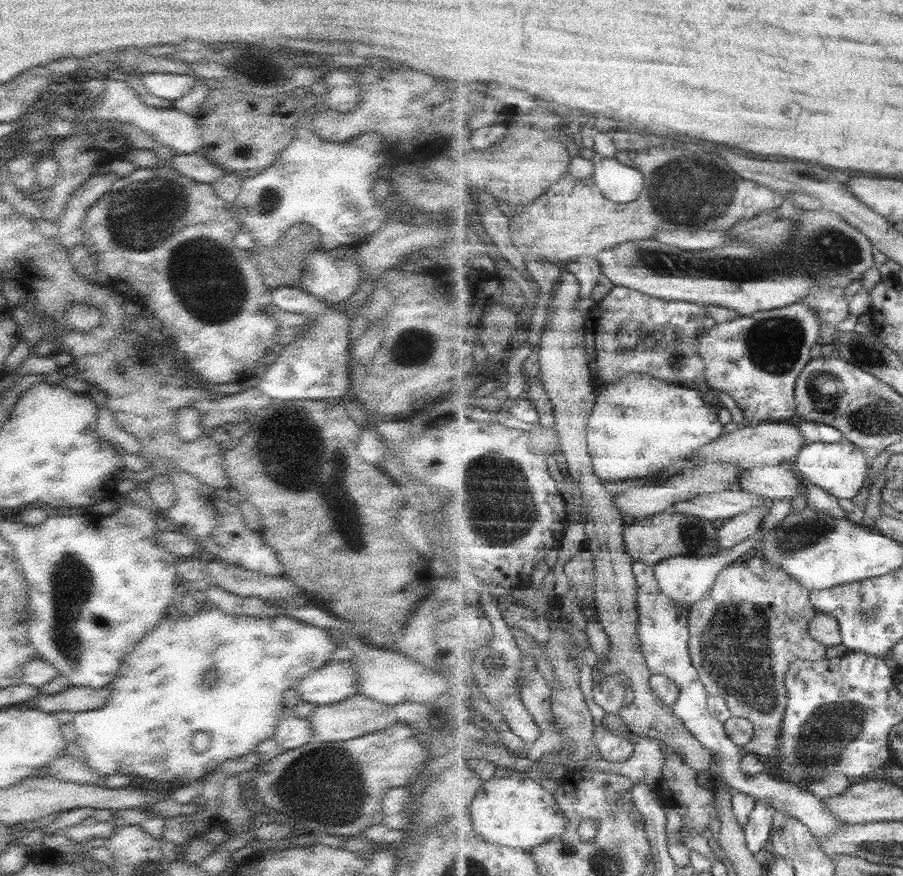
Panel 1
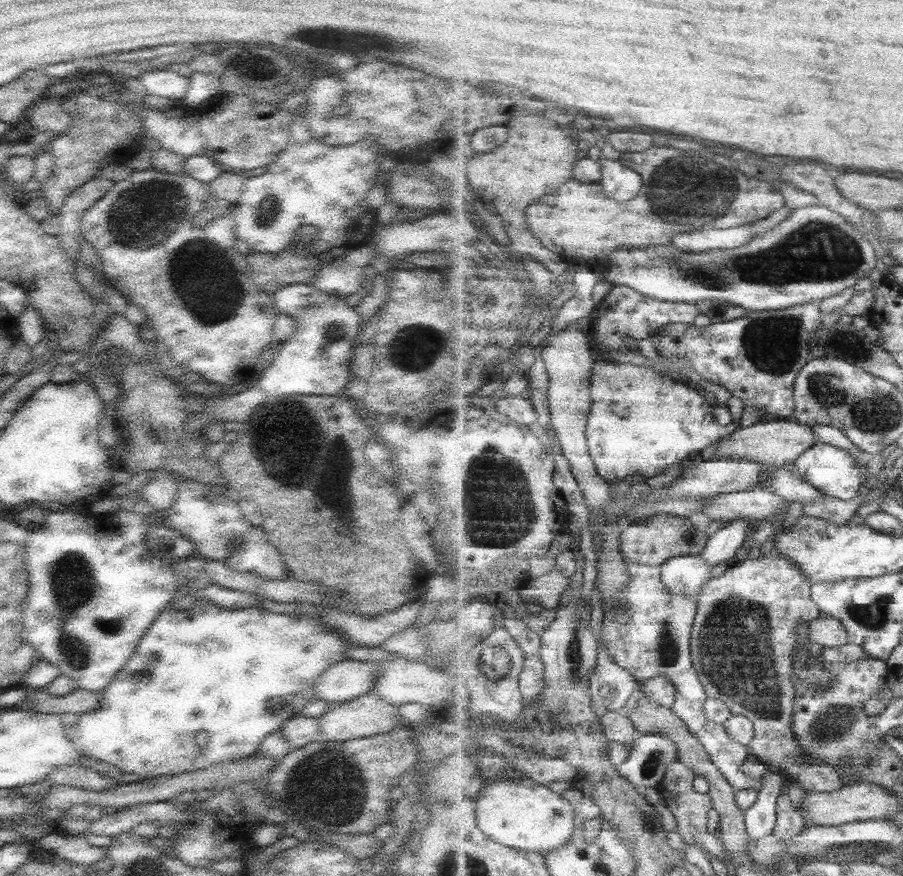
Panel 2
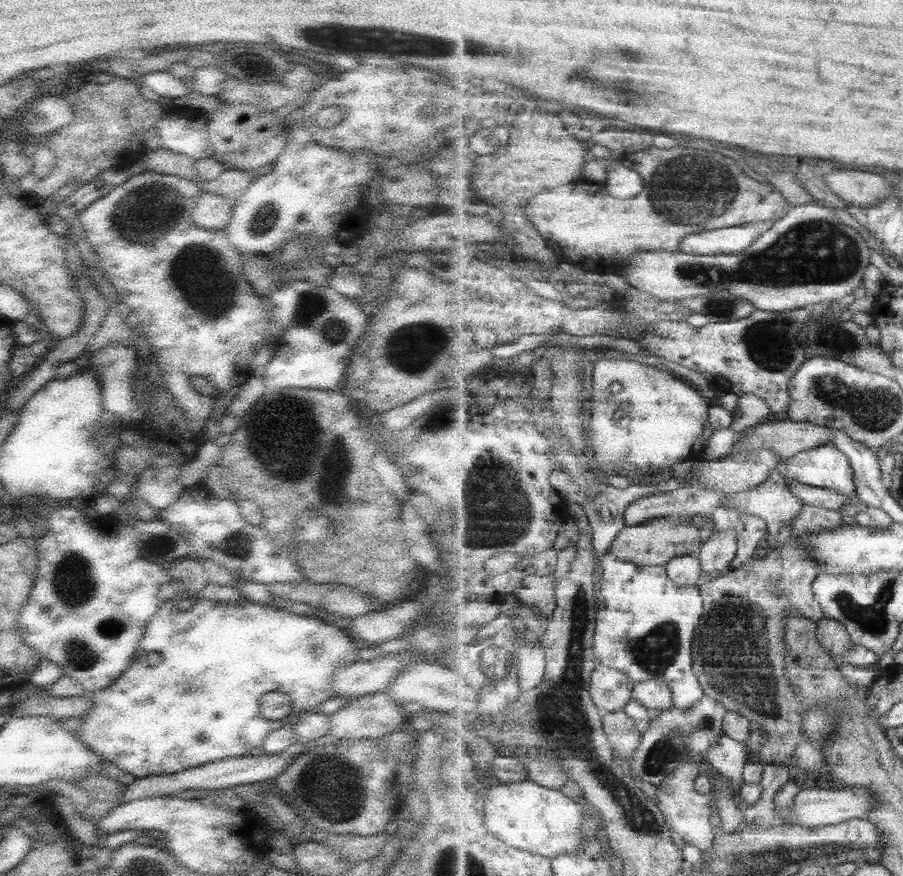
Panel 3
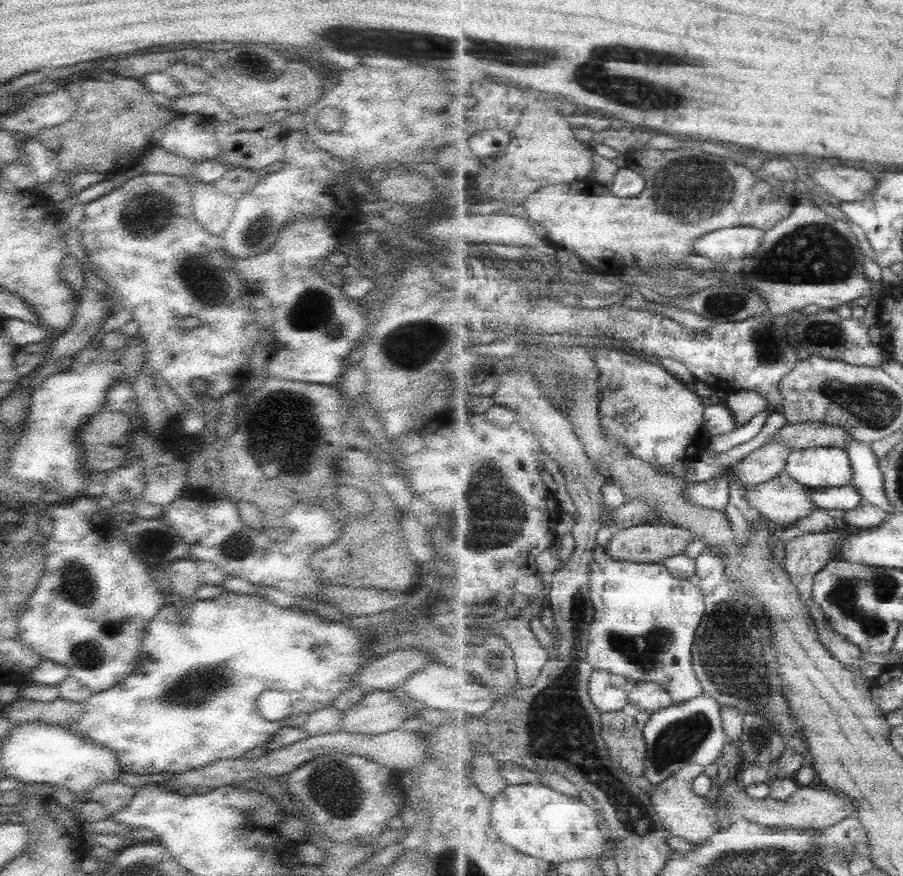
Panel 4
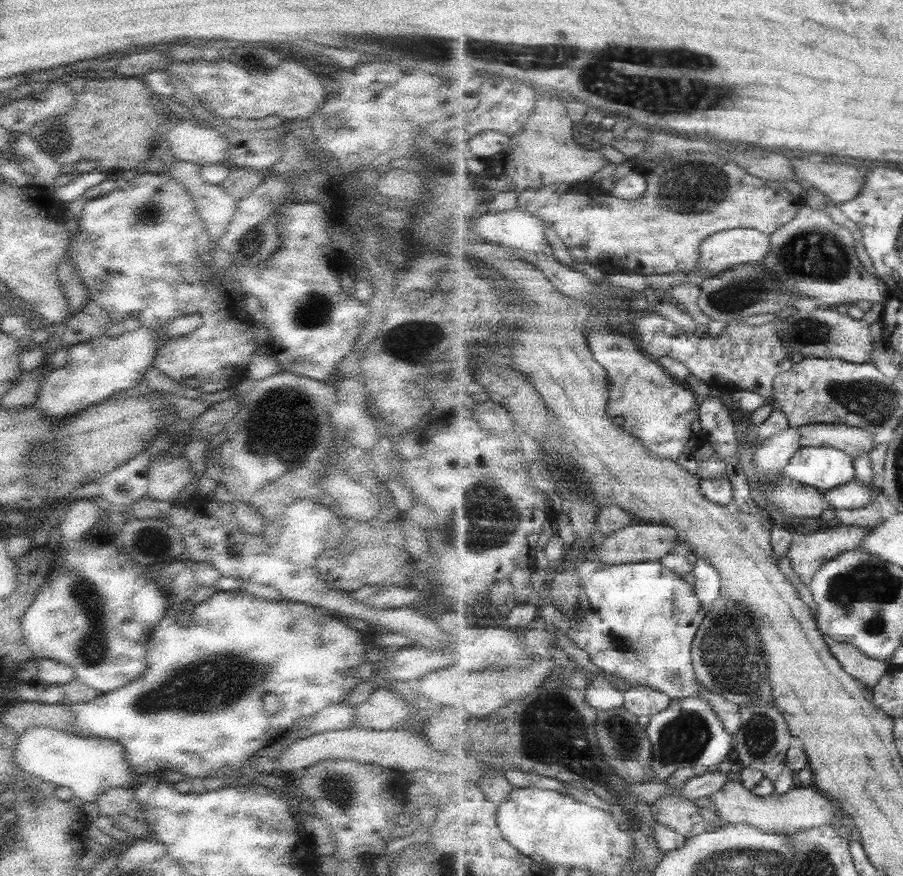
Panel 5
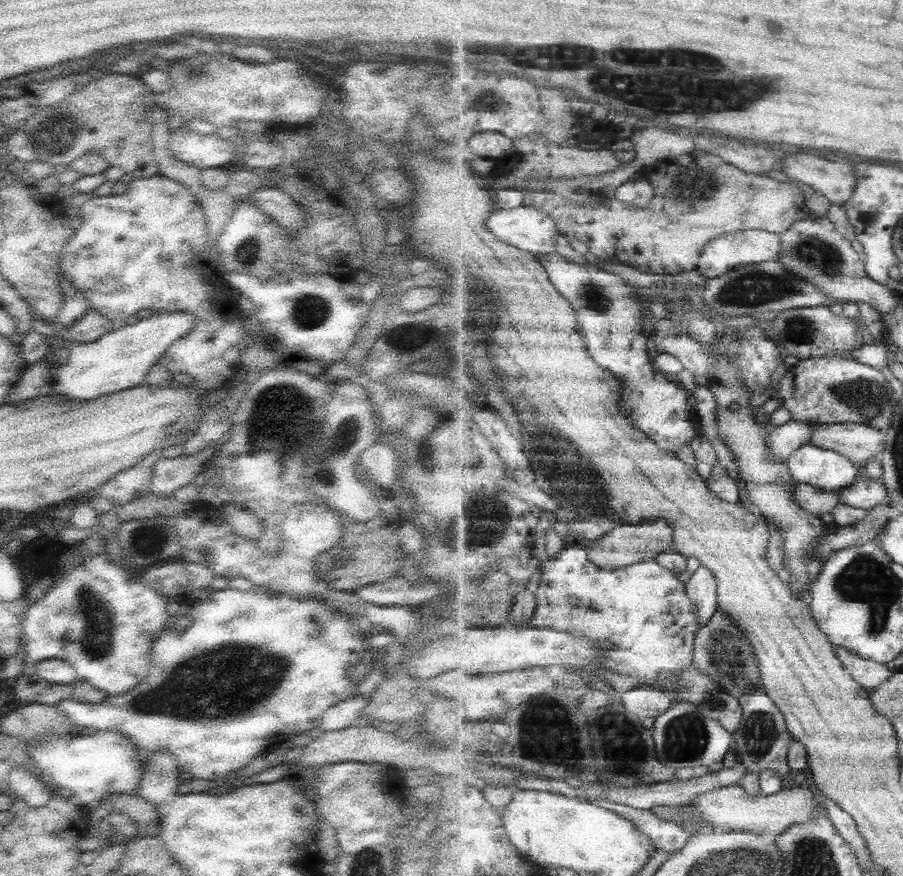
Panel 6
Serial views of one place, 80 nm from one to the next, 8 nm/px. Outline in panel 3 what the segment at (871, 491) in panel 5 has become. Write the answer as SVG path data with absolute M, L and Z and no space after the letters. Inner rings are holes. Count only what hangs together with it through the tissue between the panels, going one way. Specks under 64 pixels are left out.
M788 479L788 483L792 491L804 504L820 506L821 508L828 508L829 510L839 510L842 506L850 504L852 497L855 497L842 495L834 490L807 486L807 484L801 484L798 480Z

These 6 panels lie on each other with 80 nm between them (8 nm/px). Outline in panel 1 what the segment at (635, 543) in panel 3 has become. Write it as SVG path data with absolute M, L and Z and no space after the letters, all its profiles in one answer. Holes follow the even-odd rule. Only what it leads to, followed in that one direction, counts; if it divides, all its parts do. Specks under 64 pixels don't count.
M663 511L638 521L628 522L624 532L624 544L635 561L655 567L671 557L700 557L719 553L718 530L713 521L683 513L669 514Z

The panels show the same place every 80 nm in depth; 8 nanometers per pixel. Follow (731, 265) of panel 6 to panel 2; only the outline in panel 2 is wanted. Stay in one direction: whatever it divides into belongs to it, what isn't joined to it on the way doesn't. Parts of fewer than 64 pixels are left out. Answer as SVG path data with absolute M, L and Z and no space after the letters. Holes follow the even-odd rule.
M785 205L771 213L767 218L728 229L703 229L693 232L677 233L672 240L678 250L689 253L705 253L713 250L733 250L750 243L755 237L773 230L787 220L792 209Z

